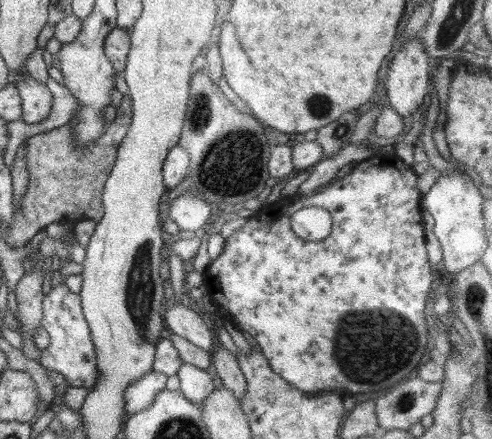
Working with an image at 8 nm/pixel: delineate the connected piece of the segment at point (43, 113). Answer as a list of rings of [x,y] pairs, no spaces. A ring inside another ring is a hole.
[[[23,71],[17,76],[15,86],[21,96],[21,119],[24,124],[38,124],[46,120],[53,105],[53,94],[46,88],[46,84]]]

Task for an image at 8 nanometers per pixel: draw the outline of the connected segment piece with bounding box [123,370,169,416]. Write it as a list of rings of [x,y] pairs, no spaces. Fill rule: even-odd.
[[[152,370],[128,385],[123,393],[124,413],[130,416],[149,408],[155,395],[166,387],[168,377]]]

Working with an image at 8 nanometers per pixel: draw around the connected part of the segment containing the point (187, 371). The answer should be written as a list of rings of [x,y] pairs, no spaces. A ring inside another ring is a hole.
[[[183,362],[177,375],[180,380],[179,392],[198,406],[201,406],[216,389],[210,371],[196,368],[192,364]]]

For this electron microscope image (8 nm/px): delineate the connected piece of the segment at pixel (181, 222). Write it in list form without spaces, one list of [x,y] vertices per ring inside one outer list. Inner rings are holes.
[[[192,190],[184,192],[172,200],[168,216],[176,222],[180,230],[195,232],[199,228],[208,229],[211,225],[210,220],[214,217],[210,204],[200,200]]]

